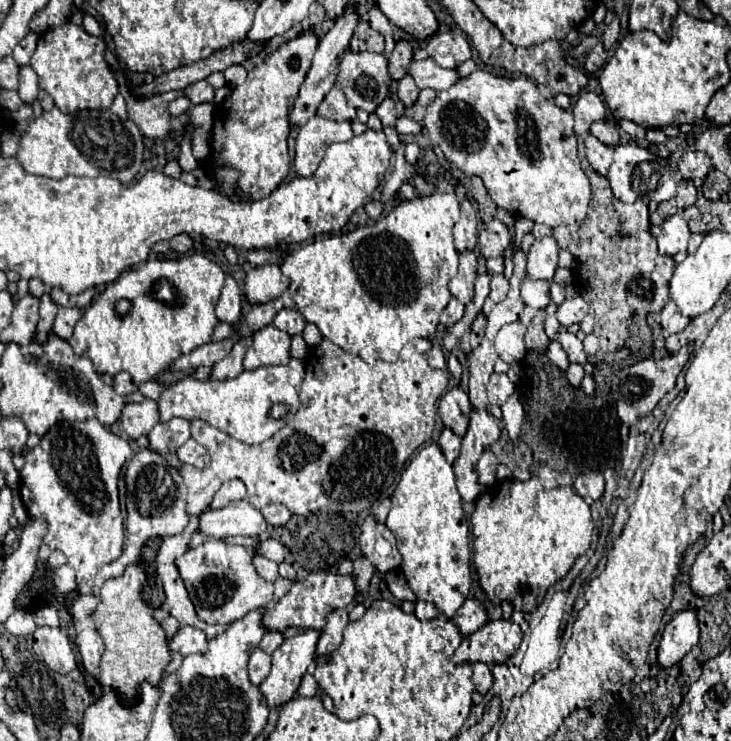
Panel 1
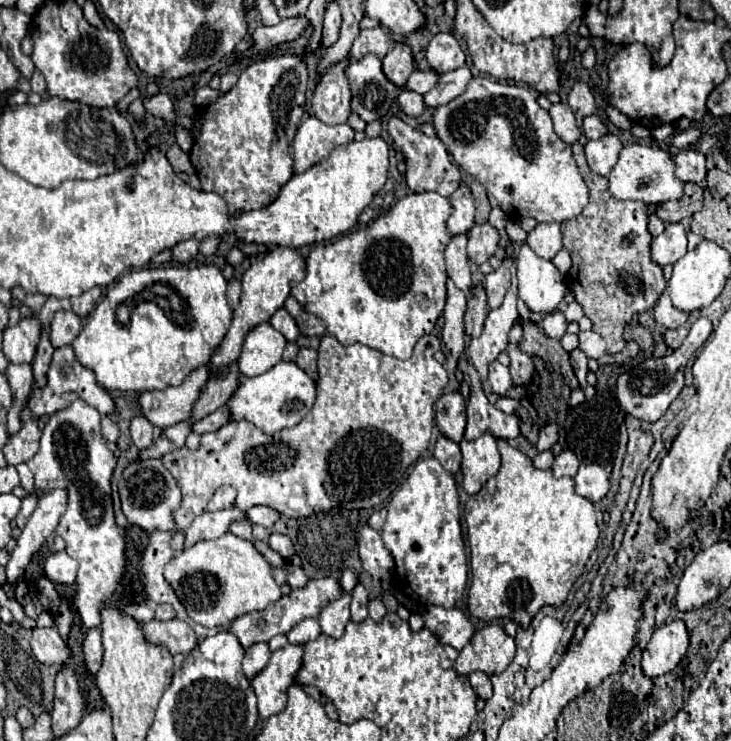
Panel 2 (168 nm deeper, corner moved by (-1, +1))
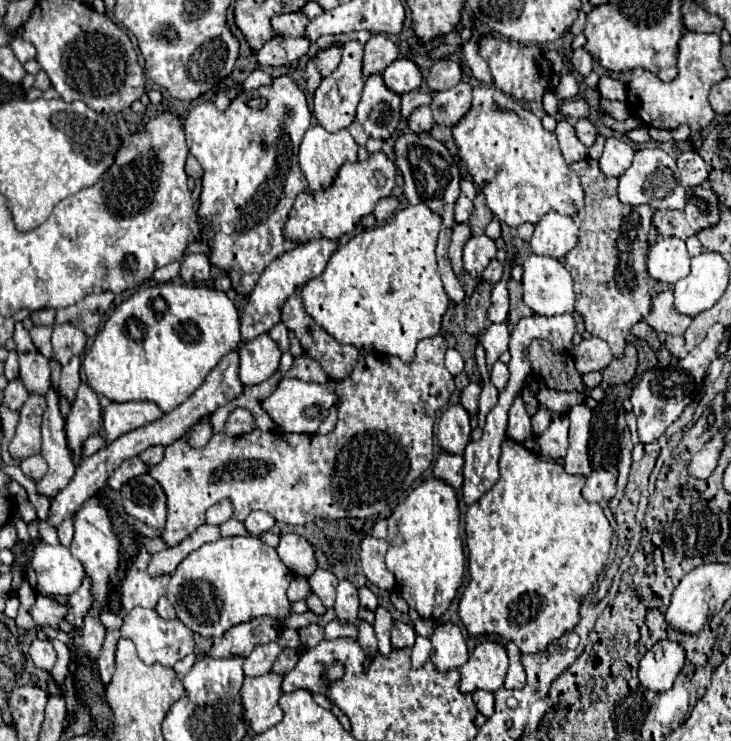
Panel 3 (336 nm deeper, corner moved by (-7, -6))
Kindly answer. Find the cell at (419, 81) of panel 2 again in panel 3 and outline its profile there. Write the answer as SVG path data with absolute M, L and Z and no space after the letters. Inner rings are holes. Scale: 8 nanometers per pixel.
M417 88L417 90L411 90L411 92L403 94L401 100L403 100L401 102L401 114L403 114L403 118L409 118L409 114L415 108L419 108L423 104L431 104L431 94L425 92L425 90L421 90L421 88Z

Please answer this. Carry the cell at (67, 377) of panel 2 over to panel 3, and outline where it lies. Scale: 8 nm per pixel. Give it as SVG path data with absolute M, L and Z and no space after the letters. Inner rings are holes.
M73 356L73 358L69 360L69 364L65 364L63 370L61 370L59 394L61 394L61 398L67 398L69 404L75 400L75 396L77 396L77 388L81 386L79 370L81 370L81 358L79 358L79 356Z

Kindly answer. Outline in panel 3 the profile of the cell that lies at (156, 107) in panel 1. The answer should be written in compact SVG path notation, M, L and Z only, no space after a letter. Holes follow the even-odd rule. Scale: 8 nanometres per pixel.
M277 14L271 18L271 28L277 36L301 36L303 28L307 26L307 16L305 14Z

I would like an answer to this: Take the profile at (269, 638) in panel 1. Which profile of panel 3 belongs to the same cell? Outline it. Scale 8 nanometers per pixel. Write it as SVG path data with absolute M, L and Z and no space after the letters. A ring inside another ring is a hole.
M291 628L283 630L279 640L277 640L277 644L279 644L279 648L297 648L299 646L299 634L297 634L297 630L291 630Z

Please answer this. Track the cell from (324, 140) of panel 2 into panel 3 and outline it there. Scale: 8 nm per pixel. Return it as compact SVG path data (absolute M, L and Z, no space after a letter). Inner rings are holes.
M311 126L299 148L299 166L311 190L327 188L339 170L339 164L357 160L357 144L347 130L327 132L323 126Z

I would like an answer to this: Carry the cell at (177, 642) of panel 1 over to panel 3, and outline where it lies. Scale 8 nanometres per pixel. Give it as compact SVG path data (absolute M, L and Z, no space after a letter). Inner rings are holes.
M133 608L121 626L121 636L129 638L137 646L137 654L145 664L163 664L163 666L175 666L175 662L183 660L187 654L193 654L195 640L193 632L181 622L181 620L163 620L155 610L145 608Z

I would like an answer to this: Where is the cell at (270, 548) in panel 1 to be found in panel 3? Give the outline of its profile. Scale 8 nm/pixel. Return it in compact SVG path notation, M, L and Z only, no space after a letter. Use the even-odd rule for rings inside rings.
M231 518L225 524L221 524L221 536L249 536L249 532L243 522Z

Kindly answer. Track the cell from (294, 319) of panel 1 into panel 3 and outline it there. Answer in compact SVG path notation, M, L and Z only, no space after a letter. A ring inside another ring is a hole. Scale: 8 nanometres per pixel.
M283 322L275 324L275 326L271 328L269 336L279 344L279 348L281 348L283 352L289 352L289 348L291 348L291 338L289 338L289 330L287 330L287 326L285 326Z

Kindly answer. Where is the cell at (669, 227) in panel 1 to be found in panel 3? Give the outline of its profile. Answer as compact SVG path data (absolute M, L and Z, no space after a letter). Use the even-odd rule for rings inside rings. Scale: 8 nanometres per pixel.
M669 236L651 246L647 268L655 280L675 284L689 274L689 262L691 256L685 242L677 236Z

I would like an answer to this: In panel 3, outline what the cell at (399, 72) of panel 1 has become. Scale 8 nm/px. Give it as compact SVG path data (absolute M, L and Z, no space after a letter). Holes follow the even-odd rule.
M397 58L383 70L381 76L385 80L385 86L395 94L411 92L421 84L421 70L409 58Z

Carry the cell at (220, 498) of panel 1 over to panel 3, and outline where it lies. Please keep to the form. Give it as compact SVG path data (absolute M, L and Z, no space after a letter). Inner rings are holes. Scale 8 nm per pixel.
M221 500L219 504L207 510L207 524L223 524L231 518L231 514L233 514L233 504L229 500Z

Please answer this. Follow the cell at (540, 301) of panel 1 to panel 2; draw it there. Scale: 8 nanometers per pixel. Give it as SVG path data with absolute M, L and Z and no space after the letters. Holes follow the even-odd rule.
M523 245L515 257L519 297L535 313L555 311L567 293L567 281L561 271L555 271L551 261L537 257L529 245Z

